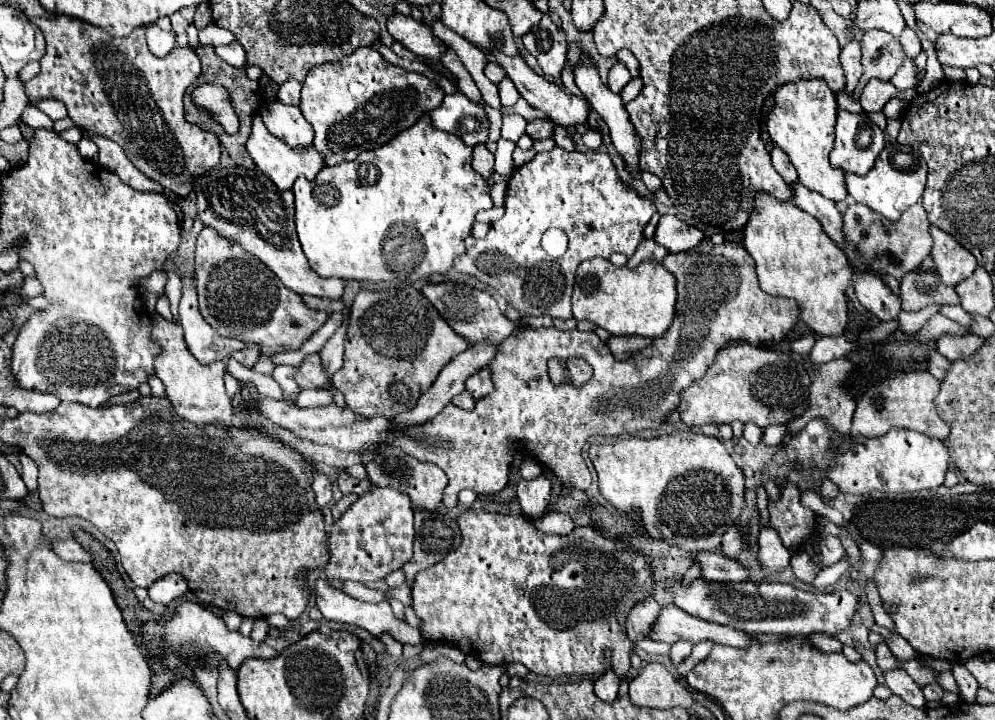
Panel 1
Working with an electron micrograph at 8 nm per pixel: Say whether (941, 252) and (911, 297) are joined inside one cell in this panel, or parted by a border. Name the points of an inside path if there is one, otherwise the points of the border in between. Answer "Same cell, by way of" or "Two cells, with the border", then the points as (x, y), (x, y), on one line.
Two cells, with the border (929, 257), (932, 257), (942, 282), (948, 286), (955, 287)

